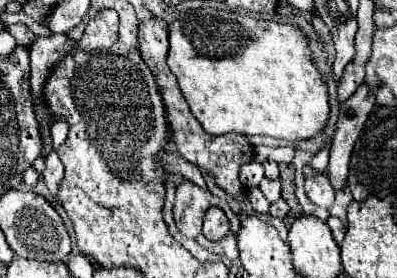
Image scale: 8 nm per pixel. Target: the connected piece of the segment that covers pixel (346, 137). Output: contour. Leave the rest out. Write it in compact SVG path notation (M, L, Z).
M361 84L357 92L341 104L337 130L333 136L333 148L329 156L329 166L327 166L327 176L335 190L341 190L347 184L347 166L349 166L351 150L373 106L375 106L373 94L365 84Z

